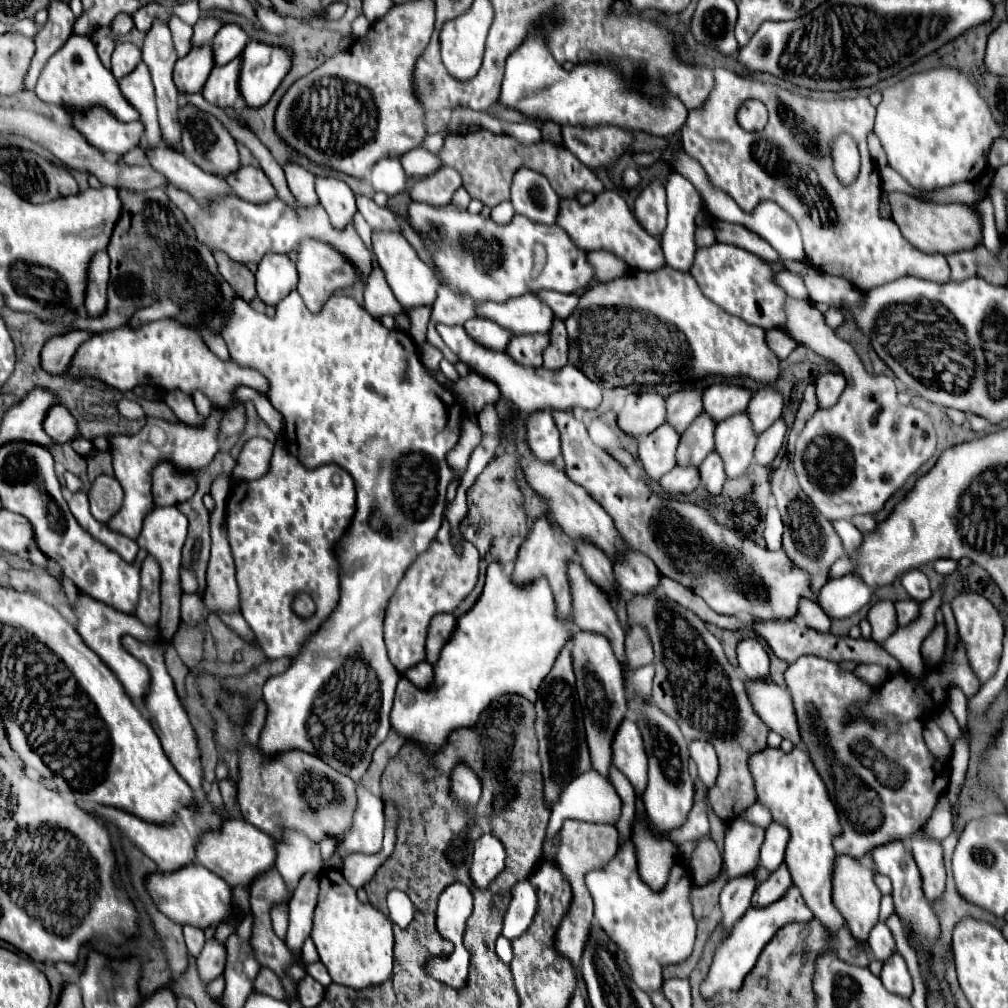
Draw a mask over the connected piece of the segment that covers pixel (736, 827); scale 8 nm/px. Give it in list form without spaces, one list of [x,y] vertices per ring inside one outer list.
[[[737,818],[731,822],[729,832],[725,836],[725,850],[723,850],[723,866],[717,874],[731,878],[745,876],[759,866],[759,850],[763,844],[765,830]]]

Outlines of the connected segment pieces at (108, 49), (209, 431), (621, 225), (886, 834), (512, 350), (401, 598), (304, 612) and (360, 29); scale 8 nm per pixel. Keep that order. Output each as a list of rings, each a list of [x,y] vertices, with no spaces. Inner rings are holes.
[[[99,28],[99,30],[91,36],[91,40],[93,40],[95,46],[97,46],[97,52],[99,52],[99,58],[101,58],[103,66],[105,66],[105,68],[111,68],[111,54],[113,54],[113,48],[115,48],[115,40],[113,40],[109,28]]]
[[[221,410],[211,414],[205,424],[201,426],[189,426],[189,424],[169,424],[159,418],[149,418],[145,428],[133,436],[115,436],[111,438],[111,454],[113,454],[113,468],[115,478],[121,482],[125,498],[121,510],[107,522],[107,526],[113,532],[119,532],[127,538],[137,538],[143,526],[145,516],[155,508],[153,492],[151,492],[151,474],[153,466],[157,466],[161,460],[171,460],[181,468],[183,472],[201,472],[205,470],[215,452],[217,446],[217,430],[219,430]]]
[[[603,190],[587,206],[581,206],[577,200],[561,198],[557,226],[569,232],[569,238],[573,240],[573,244],[583,252],[595,252],[595,250],[611,252],[633,270],[659,270],[667,266],[663,250],[661,250],[661,242],[649,236],[637,224],[627,202],[613,190]]]
[[[801,656],[797,662],[793,662],[793,664],[785,670],[785,684],[787,684],[789,694],[791,694],[791,698],[793,698],[793,706],[795,706],[795,714],[797,714],[797,724],[799,724],[799,734],[801,734],[801,744],[803,744],[803,748],[809,752],[809,756],[811,756],[811,760],[813,760],[813,764],[815,764],[819,776],[821,776],[821,780],[825,782],[825,786],[827,786],[827,790],[829,790],[829,796],[831,796],[831,802],[835,804],[837,810],[841,810],[841,812],[839,812],[839,820],[841,820],[843,832],[833,838],[833,846],[835,846],[835,852],[837,852],[837,854],[849,854],[849,856],[861,860],[869,850],[873,850],[875,846],[887,844],[887,842],[893,840],[893,838],[903,838],[903,840],[907,840],[909,834],[913,834],[913,830],[917,830],[921,824],[925,824],[925,820],[929,820],[931,810],[933,810],[933,806],[935,806],[935,802],[937,802],[937,796],[947,790],[949,770],[945,770],[943,762],[939,762],[939,760],[929,752],[929,748],[927,748],[927,744],[925,744],[925,740],[923,740],[923,724],[921,724],[921,720],[899,722],[897,718],[889,718],[887,724],[873,724],[873,722],[869,722],[869,720],[865,720],[865,718],[861,718],[861,716],[857,716],[857,720],[855,720],[855,716],[849,712],[849,708],[853,708],[853,704],[859,706],[859,704],[863,704],[863,702],[867,702],[867,700],[875,700],[875,698],[879,696],[879,692],[877,692],[877,688],[871,686],[867,680],[861,680],[855,672],[843,670],[837,662],[831,662],[831,660],[825,660],[825,658]],[[801,688],[803,688],[803,728],[801,728]]]
[[[529,334],[529,336],[513,336],[507,344],[509,356],[513,360],[517,360],[517,364],[523,366],[541,366],[543,358],[541,352],[547,344],[547,336],[545,334]]]
[[[443,520],[429,550],[425,554],[421,554],[409,566],[401,584],[397,586],[397,592],[393,594],[393,600],[389,602],[389,608],[385,610],[385,644],[389,650],[389,658],[393,660],[395,668],[401,674],[407,668],[425,660],[425,634],[427,634],[427,626],[429,626],[431,616],[435,616],[437,612],[453,612],[457,608],[457,604],[473,590],[473,586],[477,582],[477,574],[479,574],[479,552],[473,550],[473,546],[469,542],[463,542],[463,556],[457,556],[453,550],[453,544],[451,544],[451,536],[449,536],[449,522]]]
[[[305,594],[297,596],[297,600],[293,602],[293,610],[295,610],[299,616],[311,616],[311,614],[313,614],[313,608],[315,608],[313,600],[311,600],[309,596],[305,596]]]
[[[359,16],[355,22],[353,22],[353,36],[355,38],[365,38],[365,34],[369,32],[371,28],[371,22],[365,18],[365,16]]]

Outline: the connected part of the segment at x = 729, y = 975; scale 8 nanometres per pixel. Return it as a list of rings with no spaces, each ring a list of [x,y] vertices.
[[[791,886],[783,898],[779,898],[777,902],[765,906],[765,908],[749,908],[745,912],[745,916],[735,924],[733,932],[717,946],[717,952],[715,952],[715,958],[713,958],[713,964],[711,964],[711,970],[709,970],[709,976],[705,978],[705,982],[701,984],[701,994],[703,998],[713,998],[721,988],[729,988],[729,990],[737,990],[741,988],[743,984],[743,978],[751,972],[753,964],[757,962],[757,956],[761,954],[763,946],[775,936],[775,932],[779,928],[783,928],[785,924],[791,924],[791,922],[799,922],[799,924],[805,924],[813,918],[811,910],[807,908],[799,888]]]

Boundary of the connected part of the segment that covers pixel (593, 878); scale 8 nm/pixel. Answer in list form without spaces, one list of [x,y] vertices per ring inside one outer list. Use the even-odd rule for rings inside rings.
[[[629,838],[621,842],[617,854],[601,870],[587,872],[585,882],[595,902],[595,920],[625,948],[635,984],[645,992],[661,990],[663,966],[683,962],[695,942],[695,918],[691,910],[693,880],[689,868],[677,858],[663,890],[653,890],[637,872],[635,844]]]

